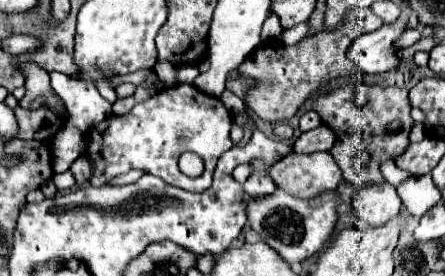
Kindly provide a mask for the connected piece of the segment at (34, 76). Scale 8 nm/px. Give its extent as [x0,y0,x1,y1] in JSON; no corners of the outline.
[18,63,64,109]

